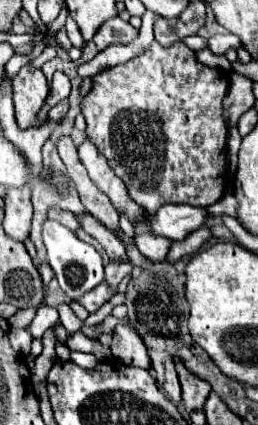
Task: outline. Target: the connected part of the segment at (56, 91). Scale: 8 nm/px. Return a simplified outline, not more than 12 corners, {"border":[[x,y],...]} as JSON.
{"border":[[57,71],[51,81],[51,93],[41,115],[47,117],[49,109],[69,97],[69,77]]}

